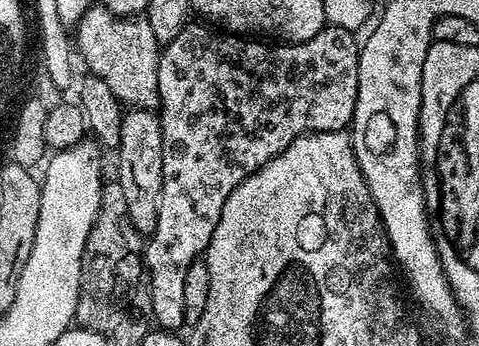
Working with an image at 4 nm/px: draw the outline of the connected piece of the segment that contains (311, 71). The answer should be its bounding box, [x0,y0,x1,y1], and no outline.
[144,22,360,330]

